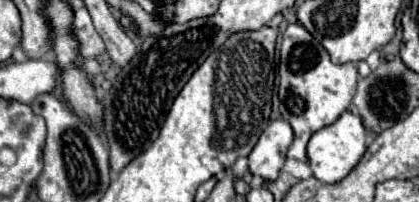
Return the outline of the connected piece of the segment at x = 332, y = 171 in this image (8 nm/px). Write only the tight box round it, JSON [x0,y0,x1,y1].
[307,111,367,183]

